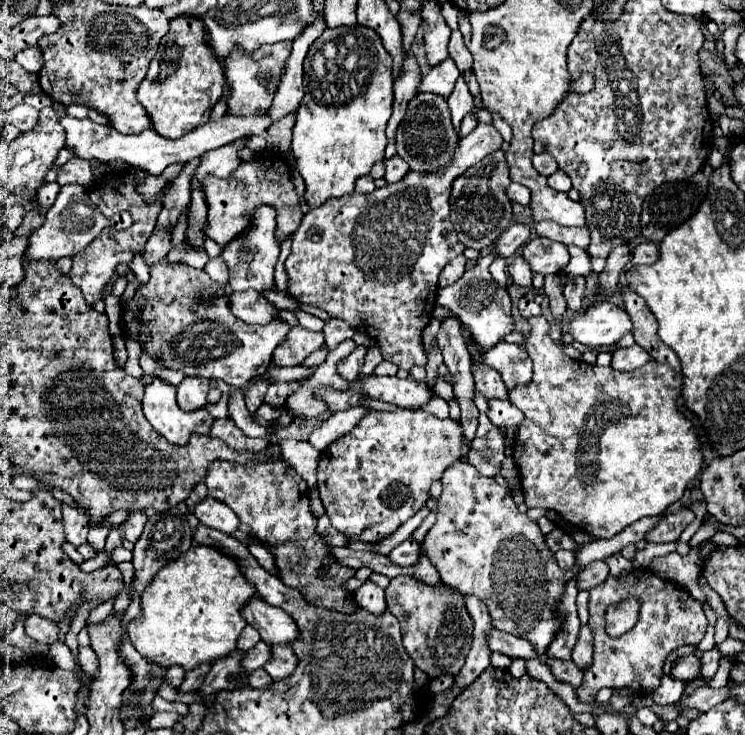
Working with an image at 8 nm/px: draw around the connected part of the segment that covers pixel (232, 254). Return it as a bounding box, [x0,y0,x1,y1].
[222,206,280,292]

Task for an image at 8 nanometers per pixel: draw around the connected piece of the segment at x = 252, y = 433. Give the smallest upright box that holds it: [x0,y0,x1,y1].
[228,394,274,442]

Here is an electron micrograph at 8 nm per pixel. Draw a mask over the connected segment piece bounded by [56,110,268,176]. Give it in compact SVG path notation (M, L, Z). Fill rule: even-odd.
M56 110L56 114L60 118L60 124L66 130L66 146L70 146L74 152L78 152L80 158L86 158L86 160L96 158L100 162L122 160L130 166L144 168L144 170L148 170L150 174L156 174L156 176L162 174L164 168L174 164L174 162L190 162L192 158L200 158L200 154L204 154L208 150L214 150L214 148L220 148L226 142L234 142L236 138L240 138L244 134L258 136L258 134L264 134L264 130L268 128L268 116L266 118L232 118L232 116L224 116L222 120L208 122L208 124L192 130L190 134L184 134L178 140L170 140L170 138L160 136L154 130L144 130L144 134L136 134L136 136L124 136L124 134L116 132L110 126L102 126L102 124L92 122L90 118L78 120L78 118L68 116L64 110Z

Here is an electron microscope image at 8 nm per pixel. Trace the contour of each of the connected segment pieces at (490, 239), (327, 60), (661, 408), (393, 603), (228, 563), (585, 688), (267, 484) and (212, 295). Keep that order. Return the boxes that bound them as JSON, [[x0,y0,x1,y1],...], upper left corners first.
[[450,150,512,250],[292,26,392,206],[508,316,704,538],[386,574,472,678],[130,546,256,672],[574,568,708,704],[204,458,358,614],[122,262,290,386]]

